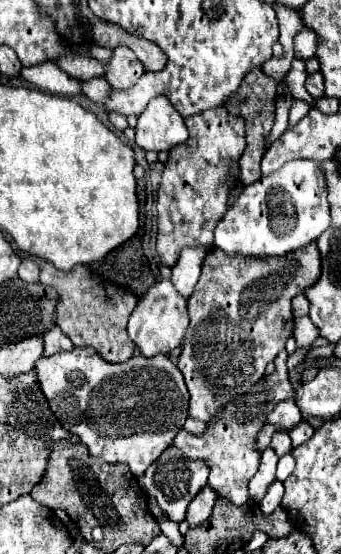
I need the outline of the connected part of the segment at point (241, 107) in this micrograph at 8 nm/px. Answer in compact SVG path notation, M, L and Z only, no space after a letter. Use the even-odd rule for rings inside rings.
M251 68L245 74L245 80L241 82L241 86L237 88L237 92L233 92L223 106L227 108L227 112L231 112L233 116L241 116L245 120L245 130L247 130L247 148L241 156L241 180L243 184L251 184L253 180L257 180L261 176L261 156L265 154L265 138L271 132L273 126L273 106L275 106L275 90L277 90L277 82L267 76L261 68Z

